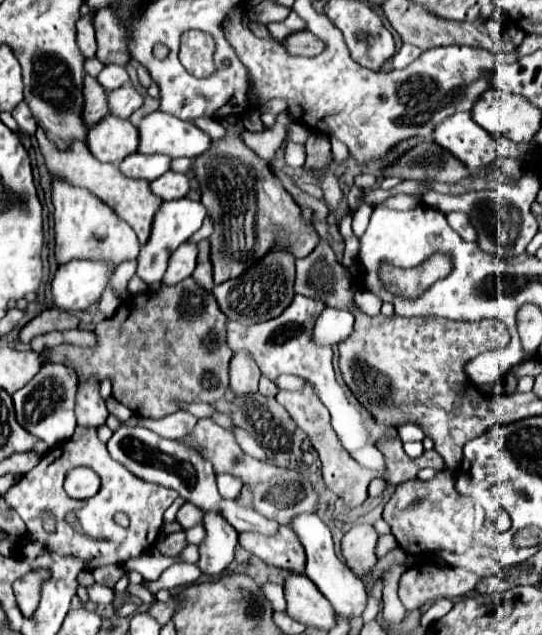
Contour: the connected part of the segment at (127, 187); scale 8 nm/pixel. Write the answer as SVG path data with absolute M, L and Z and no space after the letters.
M38 127L36 131L36 139L38 139L38 145L46 157L46 165L48 165L48 171L52 173L52 177L58 177L58 179L64 179L68 181L70 185L78 185L78 187L84 187L84 189L90 189L94 195L98 195L106 205L110 205L114 209L114 213L118 217L122 217L124 221L130 223L130 227L136 231L138 235L138 241L140 245L144 245L150 237L150 231L152 231L152 219L158 211L158 207L162 205L162 199L152 195L152 189L150 189L150 183L144 181L144 179L130 179L130 177L124 177L124 173L118 169L118 165L114 163L102 163L98 161L90 151L88 147L78 141L74 143L74 147L70 147L66 153L60 153L48 139L46 139L46 133L42 127Z

